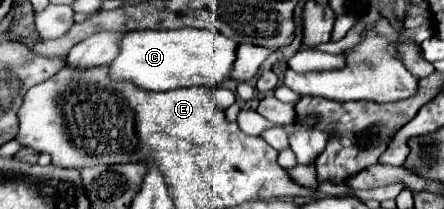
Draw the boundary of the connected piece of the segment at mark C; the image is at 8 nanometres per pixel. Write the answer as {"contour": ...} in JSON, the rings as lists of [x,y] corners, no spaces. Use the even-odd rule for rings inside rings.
{"contour":[[[211,29],[177,31],[129,31],[121,39],[121,51],[111,67],[111,77],[131,81],[141,89],[169,91],[179,87],[217,87],[231,75],[237,55],[237,43]]]}

